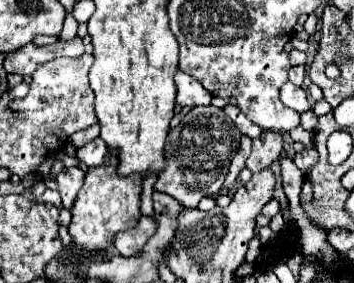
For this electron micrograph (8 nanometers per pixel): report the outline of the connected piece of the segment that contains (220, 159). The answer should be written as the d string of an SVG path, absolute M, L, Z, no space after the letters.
M211 104L193 108L169 132L165 146L167 168L159 174L155 190L177 198L187 208L197 208L201 198L215 196L221 190L229 164L239 150L239 142L241 132L223 108L215 108Z

